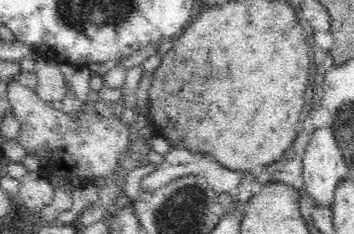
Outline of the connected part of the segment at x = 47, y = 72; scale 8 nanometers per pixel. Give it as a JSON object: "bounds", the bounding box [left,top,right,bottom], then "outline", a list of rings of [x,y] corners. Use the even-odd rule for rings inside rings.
{"bounds":[35,56,67,104],"outline":[[[39,56],[35,72],[37,86],[35,88],[38,98],[52,104],[54,101],[61,103],[67,94],[67,84],[58,64],[51,59]]]}

